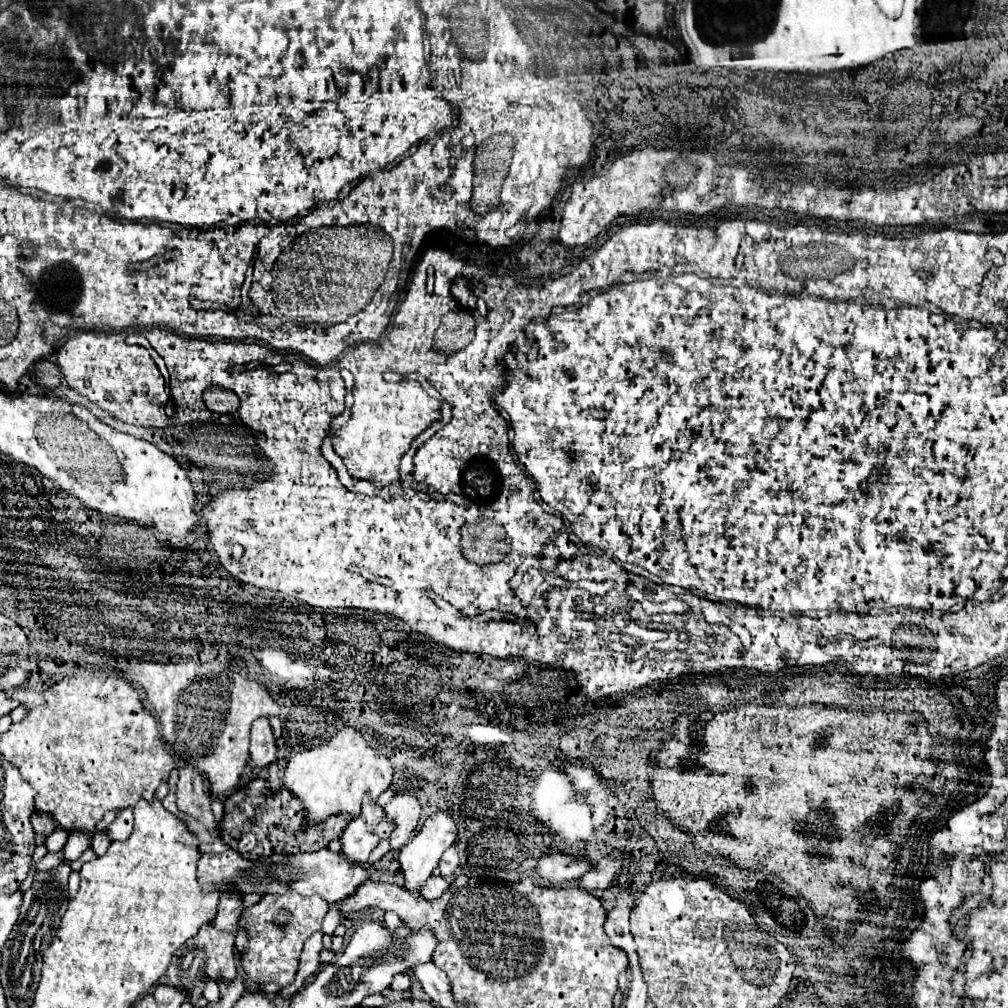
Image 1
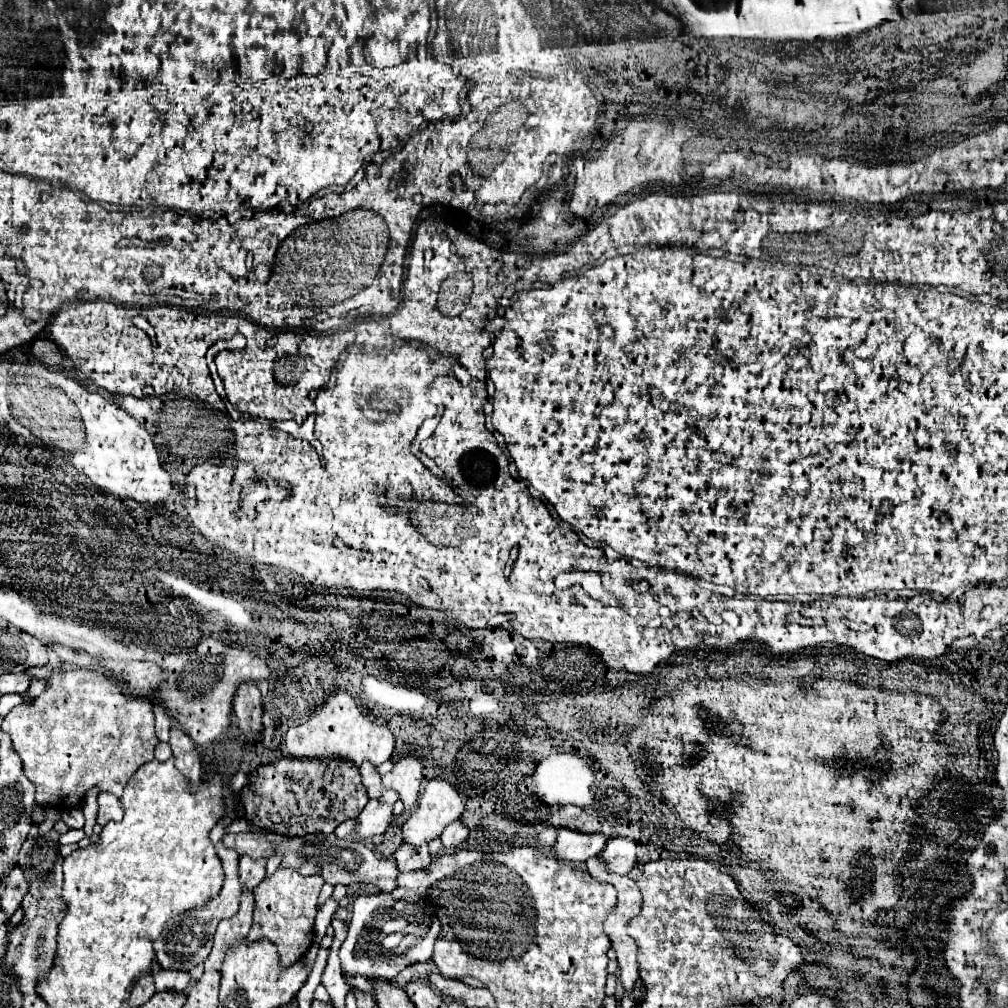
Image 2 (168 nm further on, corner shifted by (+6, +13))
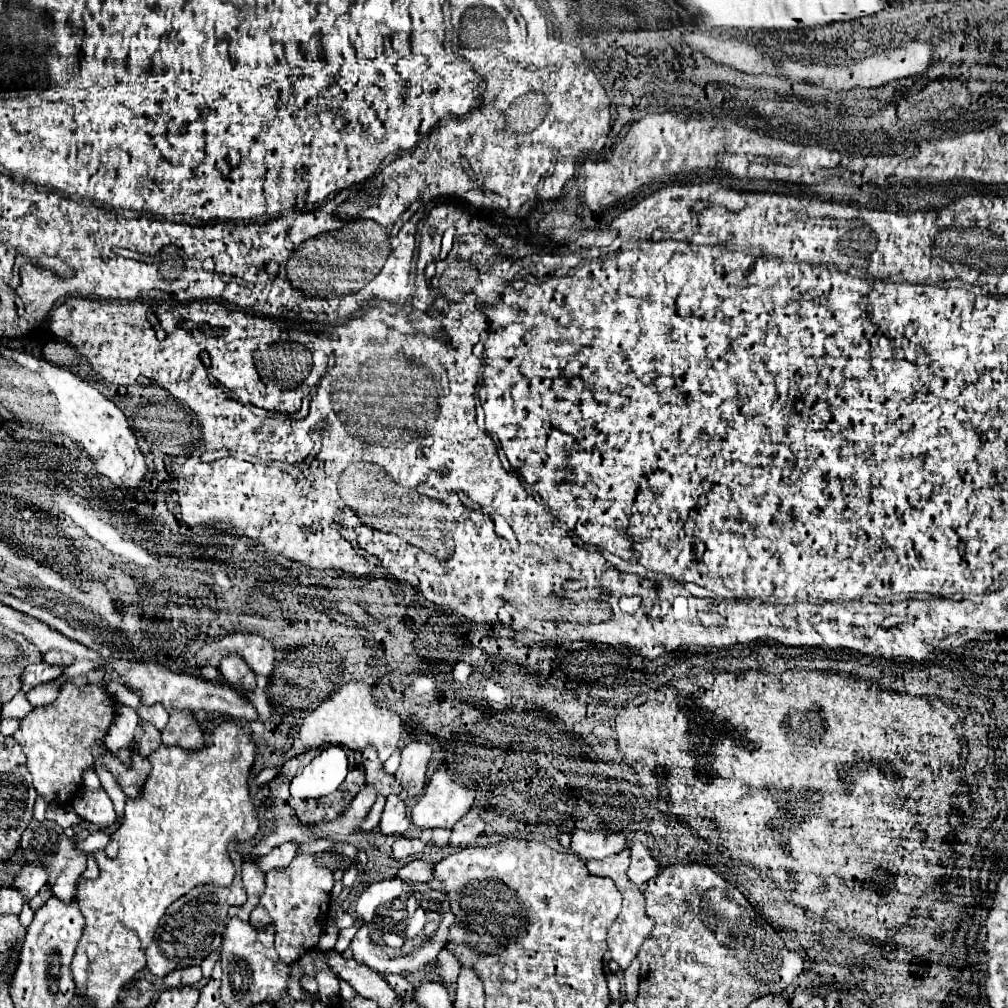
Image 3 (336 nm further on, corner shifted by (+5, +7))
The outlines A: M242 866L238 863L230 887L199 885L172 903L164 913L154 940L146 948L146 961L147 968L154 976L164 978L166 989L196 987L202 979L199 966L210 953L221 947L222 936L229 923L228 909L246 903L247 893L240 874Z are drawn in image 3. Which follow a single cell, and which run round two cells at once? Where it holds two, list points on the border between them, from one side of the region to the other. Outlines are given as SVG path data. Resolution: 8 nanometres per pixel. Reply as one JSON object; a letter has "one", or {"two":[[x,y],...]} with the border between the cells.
{"A":{"two":[[198,966],[190,965],[174,969],[163,977]]}}

